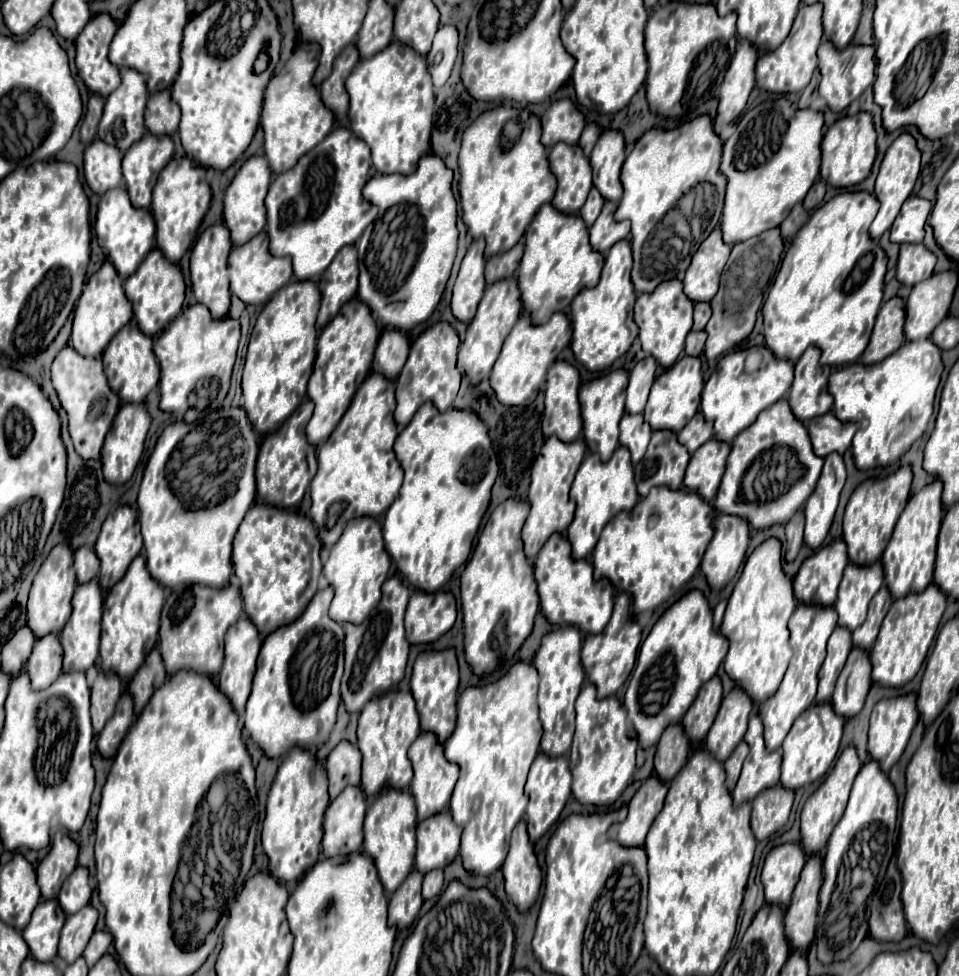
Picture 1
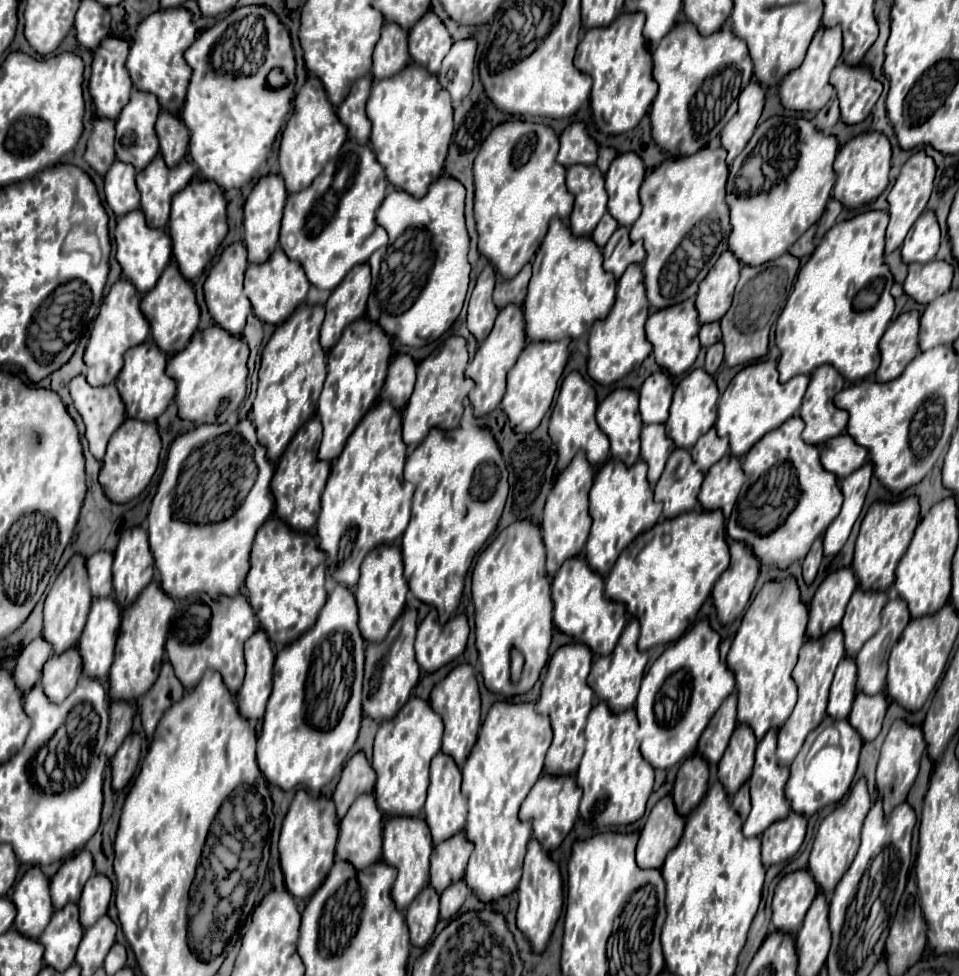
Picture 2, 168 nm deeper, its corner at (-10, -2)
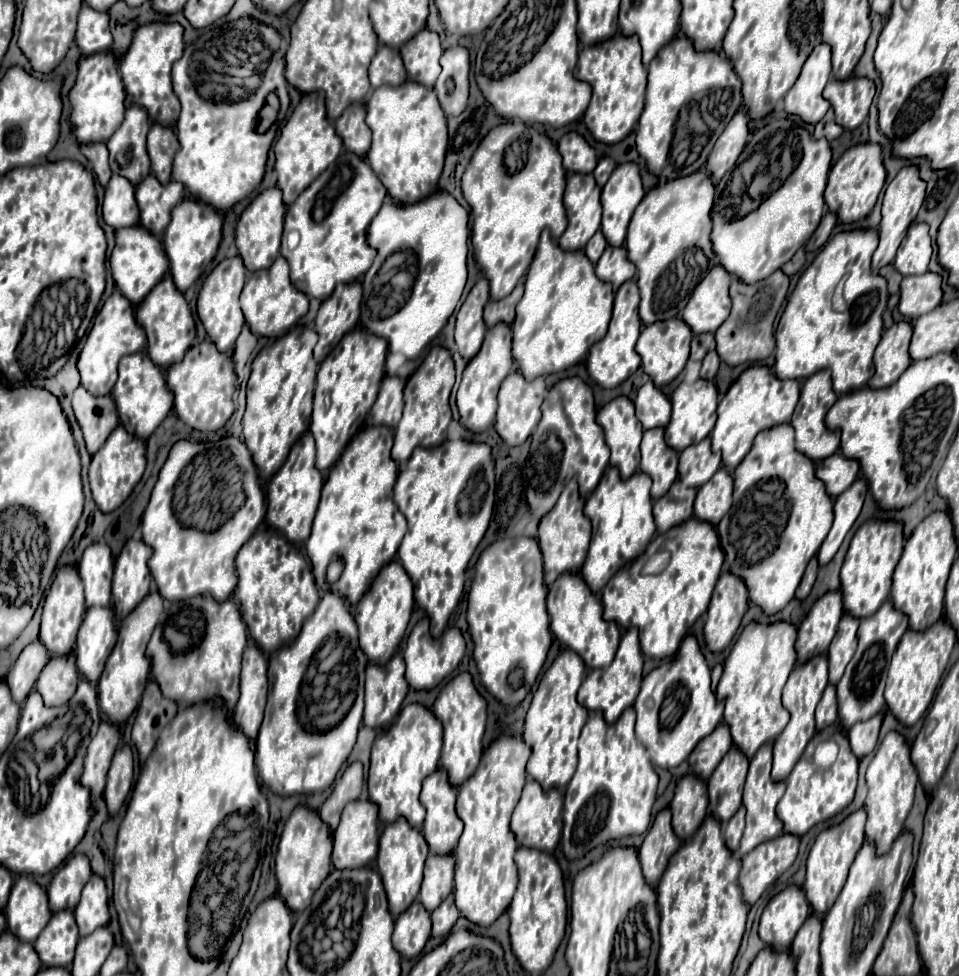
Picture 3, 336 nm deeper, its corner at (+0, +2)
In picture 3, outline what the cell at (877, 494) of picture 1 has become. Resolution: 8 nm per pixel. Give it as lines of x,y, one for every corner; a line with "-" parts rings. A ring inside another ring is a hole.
868,520
860,526
860,530
854,534
850,542
846,560
840,570
842,604
850,616
858,620
868,618
888,600
892,588
892,574
902,556
902,550
904,550
904,534
900,524

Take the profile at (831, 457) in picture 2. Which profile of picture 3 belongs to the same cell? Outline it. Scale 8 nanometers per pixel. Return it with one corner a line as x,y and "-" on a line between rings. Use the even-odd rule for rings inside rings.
834,454
816,464
816,476
826,484
826,490
832,498
848,490
852,482
858,478
858,472
860,472
858,462
844,458
842,454

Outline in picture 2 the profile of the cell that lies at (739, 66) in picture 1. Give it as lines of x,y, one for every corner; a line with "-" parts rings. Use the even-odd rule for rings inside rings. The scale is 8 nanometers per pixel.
750,80
750,84
746,84
746,88
742,90
742,96
738,98
738,112
722,130
722,146
728,152
728,162
732,162
742,152
750,136
754,134
756,122
762,114
762,106
764,90
756,80

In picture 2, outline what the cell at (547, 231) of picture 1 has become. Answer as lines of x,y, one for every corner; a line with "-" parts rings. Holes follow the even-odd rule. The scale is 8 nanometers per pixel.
560,218
550,222
548,234
532,262
532,278
524,300
528,340
580,338
592,322
604,318
614,304
616,276
602,266
602,250
590,236
574,236

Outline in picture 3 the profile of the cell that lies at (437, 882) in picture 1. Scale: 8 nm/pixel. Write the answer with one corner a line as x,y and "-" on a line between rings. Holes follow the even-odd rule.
450,894
450,896
432,912
432,936
446,938
446,936
452,932
458,916
460,916
460,912
458,912
458,908
456,908
456,904
454,904
454,896

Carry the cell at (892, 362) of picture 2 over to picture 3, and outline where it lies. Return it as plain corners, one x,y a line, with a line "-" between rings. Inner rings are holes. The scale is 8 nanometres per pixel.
898,322
882,334
882,340
874,354
874,376
868,382
868,388
880,390
892,386
902,372
912,364
908,354
912,338
912,326
908,322

